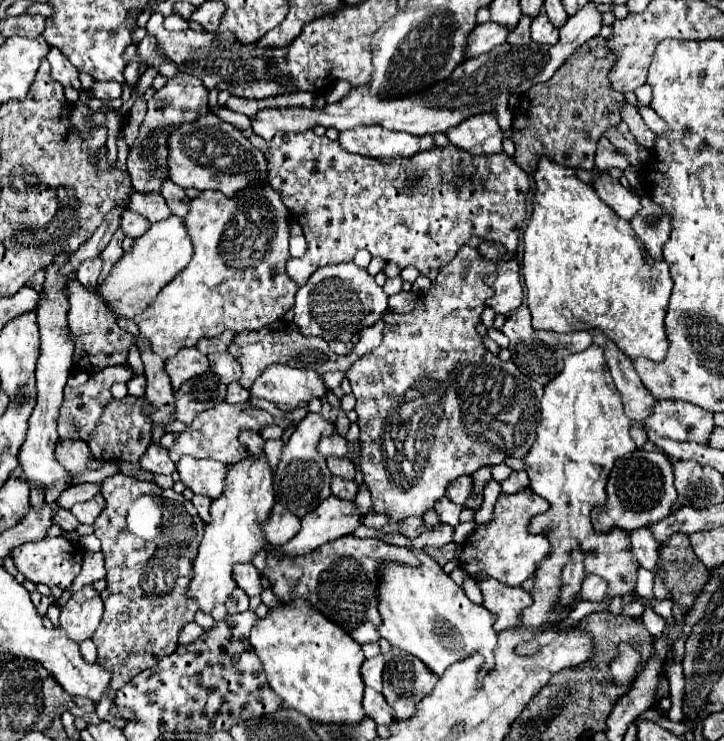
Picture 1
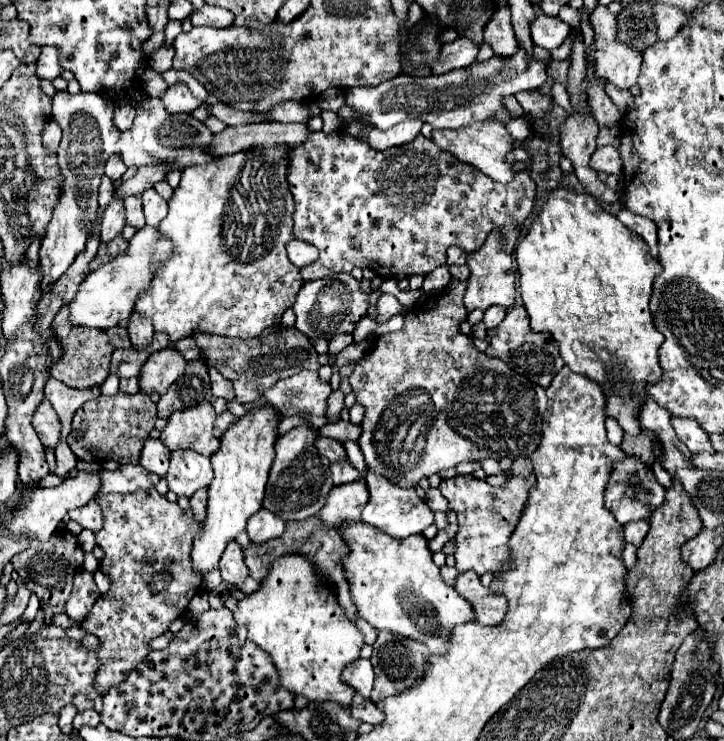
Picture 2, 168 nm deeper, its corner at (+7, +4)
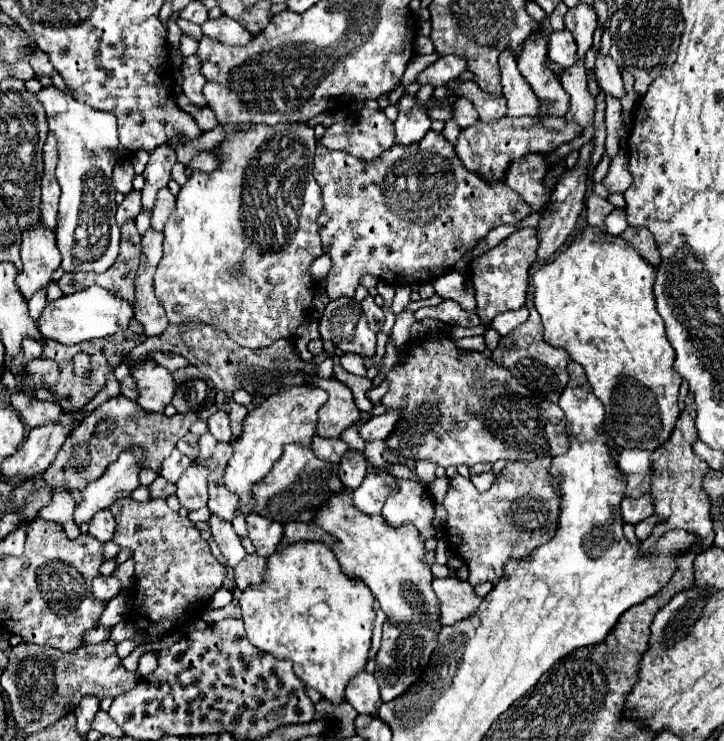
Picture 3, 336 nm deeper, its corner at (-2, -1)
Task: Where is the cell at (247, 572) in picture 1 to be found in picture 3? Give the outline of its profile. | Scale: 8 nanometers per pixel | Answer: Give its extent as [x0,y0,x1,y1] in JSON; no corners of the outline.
[208,515,246,567]

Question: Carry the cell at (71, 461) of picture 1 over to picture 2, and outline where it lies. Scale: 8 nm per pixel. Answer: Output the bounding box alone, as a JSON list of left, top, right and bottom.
[31,400,61,448]

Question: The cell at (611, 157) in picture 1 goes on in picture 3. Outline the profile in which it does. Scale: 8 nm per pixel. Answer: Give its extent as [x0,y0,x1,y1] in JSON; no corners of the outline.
[602,147,632,193]

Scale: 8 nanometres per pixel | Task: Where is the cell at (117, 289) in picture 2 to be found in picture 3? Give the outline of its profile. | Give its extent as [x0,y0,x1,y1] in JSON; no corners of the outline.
[38,285,134,345]

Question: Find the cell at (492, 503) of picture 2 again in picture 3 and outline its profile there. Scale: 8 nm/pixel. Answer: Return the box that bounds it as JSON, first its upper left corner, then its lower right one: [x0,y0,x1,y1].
[444,457,560,587]

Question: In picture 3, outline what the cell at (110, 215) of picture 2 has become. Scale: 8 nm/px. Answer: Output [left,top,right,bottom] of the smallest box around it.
[116,191,142,227]

